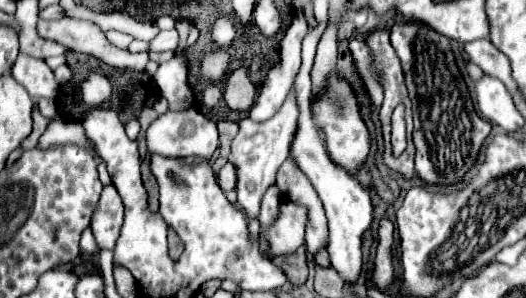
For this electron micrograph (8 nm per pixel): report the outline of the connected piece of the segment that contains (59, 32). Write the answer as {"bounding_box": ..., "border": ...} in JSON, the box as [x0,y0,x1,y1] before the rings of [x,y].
{"bounding_box":[37,19,149,71],"border":[[[59,19],[59,21],[37,21],[37,33],[43,39],[53,39],[73,51],[93,55],[113,67],[125,67],[133,71],[145,71],[149,54],[147,51],[129,53],[113,47],[103,31],[89,23],[77,19]]]}

